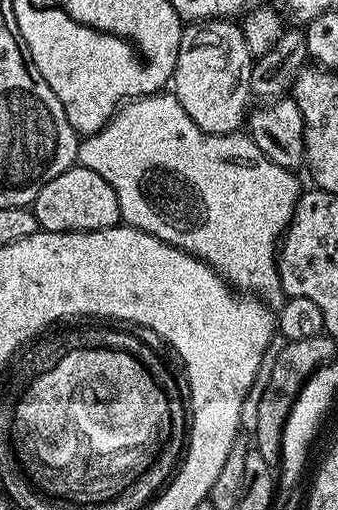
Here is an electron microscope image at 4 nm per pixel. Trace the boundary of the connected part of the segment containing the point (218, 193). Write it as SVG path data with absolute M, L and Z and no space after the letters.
M174 94L145 95L143 99L134 99L123 104L97 135L80 139L78 163L79 166L86 169L94 169L94 173L98 173L98 177L102 177L110 184L110 189L114 189L114 197L118 197L121 220L127 226L136 227L140 231L150 233L154 237L158 237L158 241L166 241L186 253L195 255L203 263L209 263L219 275L228 280L233 288L239 289L241 292L257 296L269 305L276 305L276 302L282 299L280 277L276 268L278 244L292 222L292 214L296 212L296 203L300 200L302 194L302 186L300 187L299 181L292 176L295 174L289 168L271 163L262 153L262 149L258 149L256 142L247 134L211 135L208 132L203 132L183 111L182 105L179 104Z

